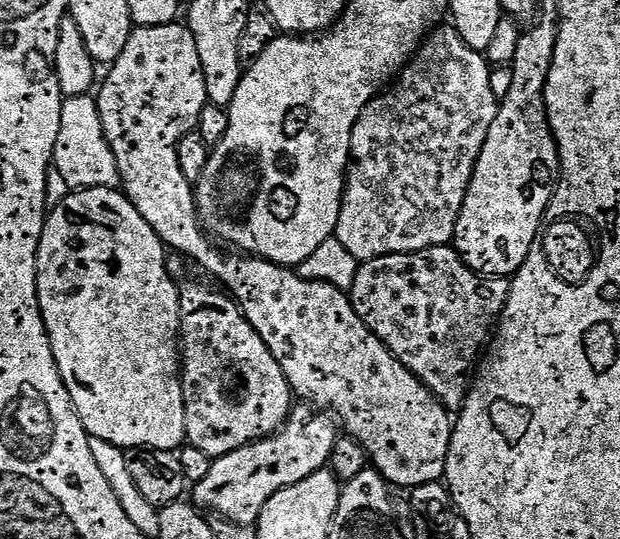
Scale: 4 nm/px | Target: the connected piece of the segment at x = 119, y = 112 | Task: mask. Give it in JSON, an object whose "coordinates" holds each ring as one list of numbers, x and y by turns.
{"coordinates":[[176,21,169,25,153,25,152,27,135,27,132,30,129,41,125,45,125,49,121,53,121,57,117,57,117,61,110,64,107,80,102,83,97,91,97,102,99,112,101,113,101,125,105,129,105,137,109,141,109,149,113,149,113,157,117,161,117,169,121,180,122,190,125,192,127,200,137,209,137,213,141,213,141,217,145,217,145,221,149,221,149,225,159,234,159,238,172,252,178,253,184,257,192,259,195,263,200,263,205,270,211,275,216,275,225,288,226,294,230,295,236,303,243,309,248,321,253,325,253,329,257,329,257,333,265,341,265,345,273,353,273,357,277,357,277,361,281,365,281,369,285,373,285,377,289,381,292,392,296,396,299,395,300,400,306,401,308,404,314,405,319,409,326,409,333,413,334,418,338,420,350,438,362,444,367,453,370,466,378,471,388,484,394,485,396,488,407,487,406,489,414,489,425,485,426,483,438,483,446,476,447,458,449,457,449,441,451,440,451,428,453,426,452,412,443,406,442,401,422,383,416,375,409,369,405,369,405,365,401,365,401,361,397,361,397,357,393,357,393,353,388,347,375,336,371,330,365,325,365,321,361,321,361,317,357,317,357,313,353,309,348,292,341,287,335,287,331,283,325,281,317,281,316,279,304,279,298,270,282,267,276,263,271,263,267,259,261,259,258,255,248,255,246,253,231,253,235,255,226,255,223,251,218,251,214,247,212,236,208,234,203,225,203,220,199,218,199,206,195,203,195,188,192,183,187,180,185,173,179,164,179,143,190,131,196,130,200,125,199,118,203,115,203,110,208,110,207,90,205,89,205,73,201,69,201,53,197,53,197,41,193,37,191,28,182,22]]}

